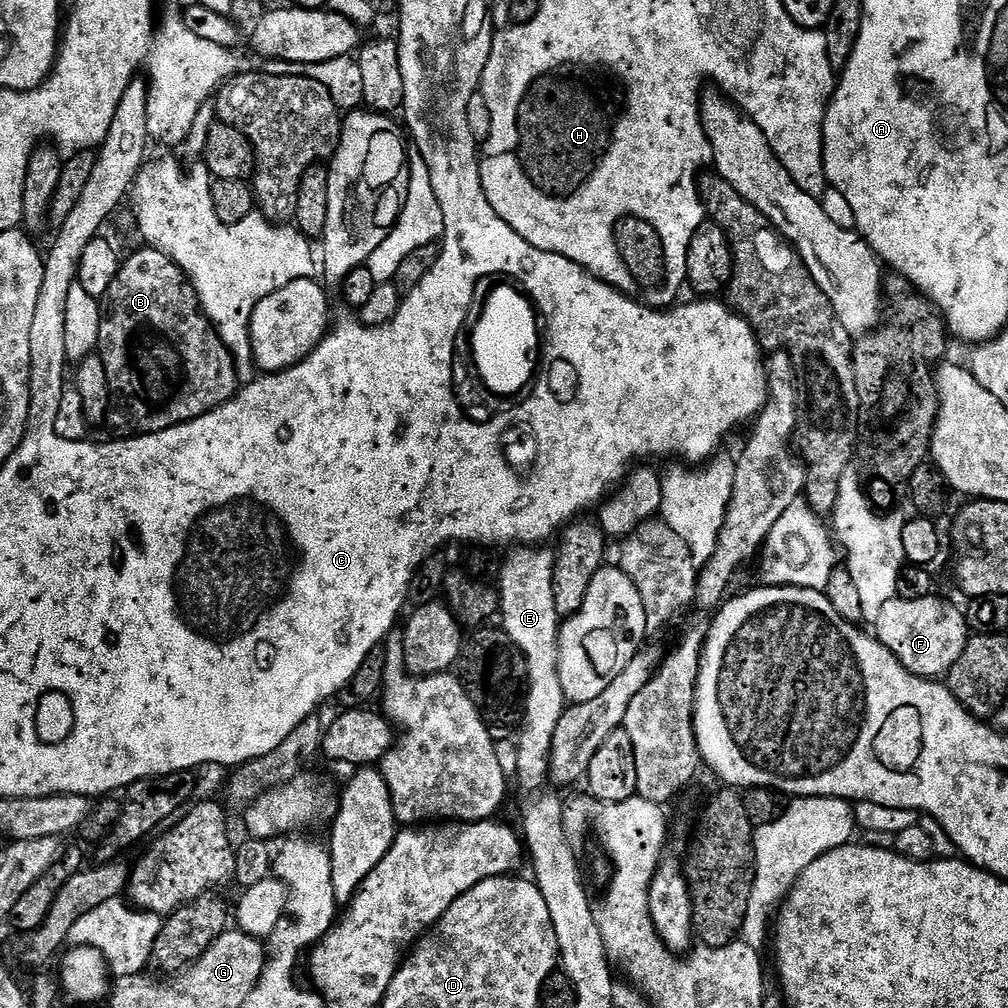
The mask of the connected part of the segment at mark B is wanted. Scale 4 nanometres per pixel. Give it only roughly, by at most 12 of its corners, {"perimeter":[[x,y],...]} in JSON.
{"perimeter":[[141,247],[102,297],[107,423],[145,436],[238,391],[183,268]]}

